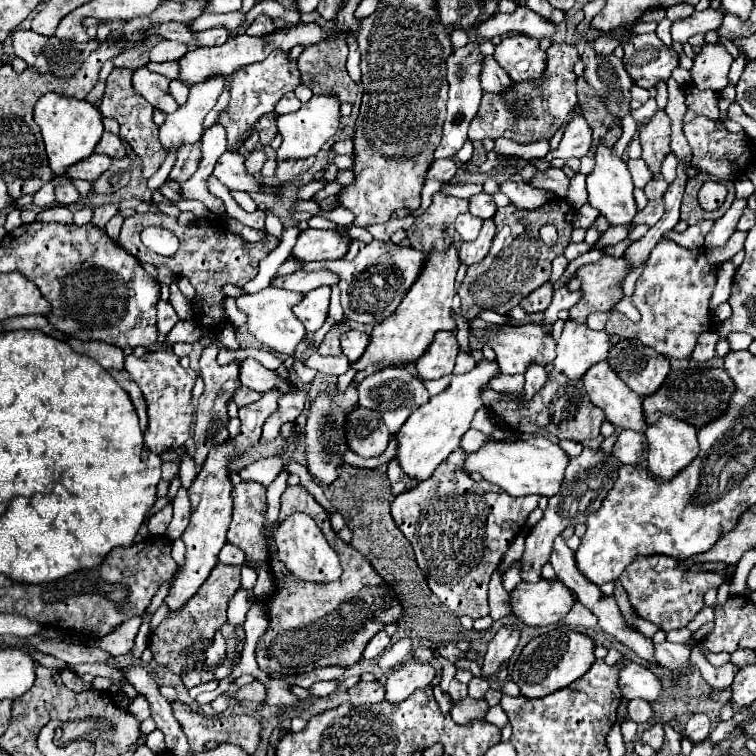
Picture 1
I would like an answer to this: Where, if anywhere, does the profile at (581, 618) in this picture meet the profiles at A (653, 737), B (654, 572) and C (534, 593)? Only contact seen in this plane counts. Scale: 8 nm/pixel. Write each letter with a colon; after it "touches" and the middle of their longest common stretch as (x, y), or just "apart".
A: apart
B: apart
C: touches (568, 612)

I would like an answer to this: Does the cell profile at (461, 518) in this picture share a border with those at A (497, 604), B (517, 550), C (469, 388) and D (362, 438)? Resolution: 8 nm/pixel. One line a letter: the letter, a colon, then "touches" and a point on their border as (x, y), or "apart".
A: touches (487, 592)
B: touches (507, 549)
C: touches (438, 465)
D: apart

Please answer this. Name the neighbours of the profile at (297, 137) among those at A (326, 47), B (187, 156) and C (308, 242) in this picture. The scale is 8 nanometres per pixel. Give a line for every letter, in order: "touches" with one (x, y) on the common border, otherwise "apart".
A: touches (330, 92)
B: apart
C: apart

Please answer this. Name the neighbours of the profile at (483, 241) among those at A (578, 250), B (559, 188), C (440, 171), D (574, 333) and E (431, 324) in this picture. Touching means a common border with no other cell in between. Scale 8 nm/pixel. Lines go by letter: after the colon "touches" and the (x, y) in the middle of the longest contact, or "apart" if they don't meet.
A: apart
B: apart
C: apart
D: apart
E: touches (458, 256)

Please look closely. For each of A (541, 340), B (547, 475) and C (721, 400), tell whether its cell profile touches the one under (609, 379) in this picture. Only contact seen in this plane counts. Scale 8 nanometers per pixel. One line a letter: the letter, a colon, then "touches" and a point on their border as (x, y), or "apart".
A: apart
B: apart
C: touches (642, 412)

